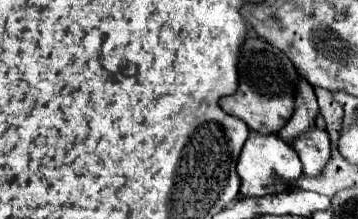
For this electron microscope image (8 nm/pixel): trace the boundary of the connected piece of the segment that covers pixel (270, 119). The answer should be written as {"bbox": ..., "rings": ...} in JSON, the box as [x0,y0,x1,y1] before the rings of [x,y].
{"bbox":[219,38,299,134],"rings":[[[247,38],[241,56],[239,56],[239,90],[231,96],[219,100],[219,106],[243,120],[251,130],[259,134],[275,134],[279,132],[291,114],[295,112],[295,94],[297,94],[299,74],[293,62],[275,46],[261,38]]]}

